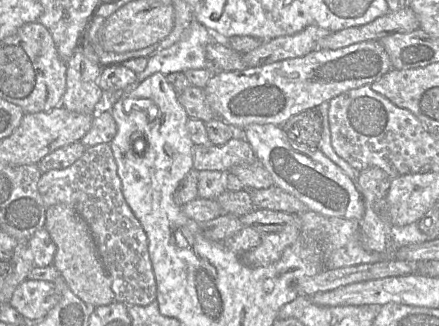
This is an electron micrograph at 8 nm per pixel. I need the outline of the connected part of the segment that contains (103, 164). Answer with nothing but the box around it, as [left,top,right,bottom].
[38,144,157,306]

